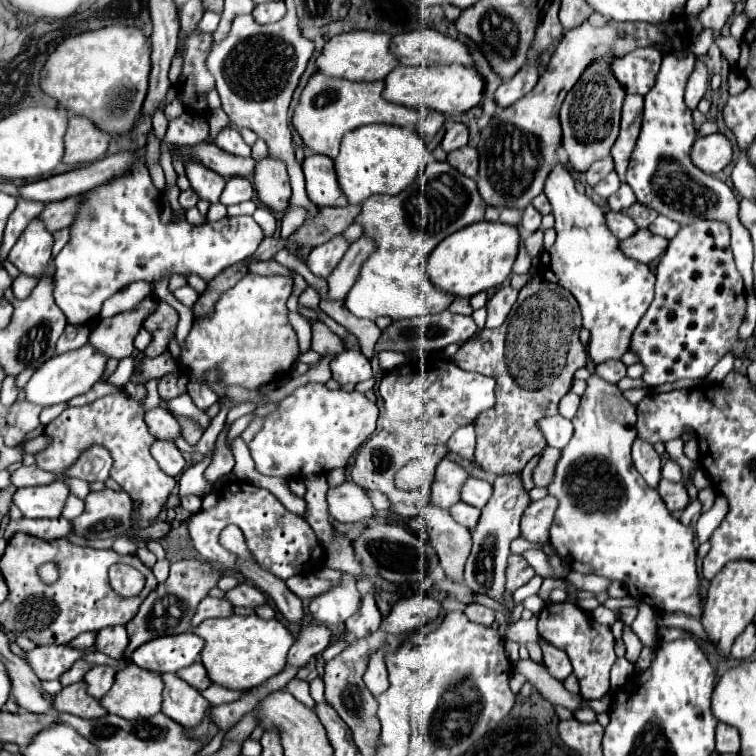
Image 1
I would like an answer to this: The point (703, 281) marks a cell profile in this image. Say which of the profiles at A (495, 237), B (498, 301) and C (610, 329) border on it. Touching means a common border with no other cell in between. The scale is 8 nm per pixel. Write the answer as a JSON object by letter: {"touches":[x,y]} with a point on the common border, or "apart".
{"A":"apart","B":"apart","C":{"touches":[645,311]}}

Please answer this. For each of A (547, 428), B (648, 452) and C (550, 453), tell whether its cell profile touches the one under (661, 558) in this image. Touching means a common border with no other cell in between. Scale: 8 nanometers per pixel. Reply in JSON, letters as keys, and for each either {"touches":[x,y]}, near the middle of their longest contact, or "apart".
{"A":{"touches":[572,435]},"B":{"touches":[636,468]},"C":{"touches":[556,465]}}

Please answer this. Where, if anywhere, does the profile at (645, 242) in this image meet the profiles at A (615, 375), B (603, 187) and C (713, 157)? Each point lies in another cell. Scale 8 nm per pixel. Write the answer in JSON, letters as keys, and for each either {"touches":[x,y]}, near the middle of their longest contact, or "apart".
{"A":"apart","B":"apart","C":"apart"}

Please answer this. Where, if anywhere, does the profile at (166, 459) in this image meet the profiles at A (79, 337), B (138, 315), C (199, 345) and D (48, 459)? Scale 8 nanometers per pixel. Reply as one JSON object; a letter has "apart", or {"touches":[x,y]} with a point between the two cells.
{"A":"apart","B":"apart","C":"apart","D":{"touches":[157,461]}}

